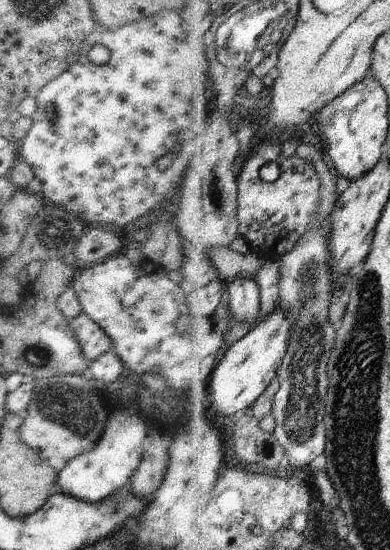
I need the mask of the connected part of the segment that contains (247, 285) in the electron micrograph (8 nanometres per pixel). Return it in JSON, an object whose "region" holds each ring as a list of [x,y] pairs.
{"region":[[[240,276],[232,284],[224,285],[221,289],[230,293],[232,321],[260,322],[257,318],[261,314],[261,286],[255,278]]]}

